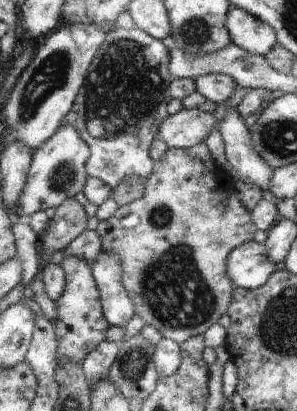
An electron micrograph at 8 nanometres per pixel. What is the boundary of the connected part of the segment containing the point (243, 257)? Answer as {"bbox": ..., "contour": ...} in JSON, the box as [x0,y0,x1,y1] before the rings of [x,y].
{"bbox":[224,240,278,290],"contour":[[[250,240],[230,250],[224,270],[234,287],[254,290],[268,280],[278,265],[266,256],[264,244]]]}

